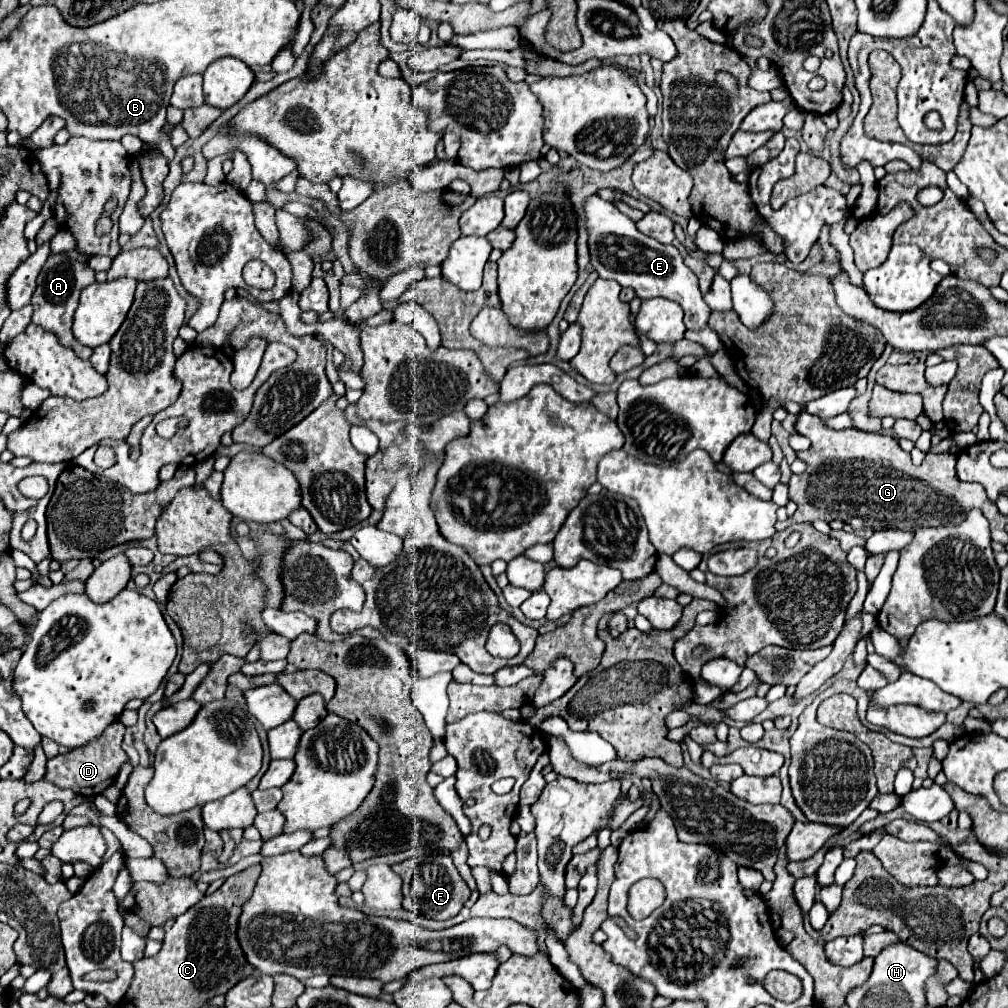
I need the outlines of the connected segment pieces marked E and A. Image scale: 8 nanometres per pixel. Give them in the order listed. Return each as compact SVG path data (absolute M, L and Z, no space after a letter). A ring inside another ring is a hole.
M590 195L584 203L586 231L590 261L602 279L614 279L622 287L632 287L640 299L666 297L676 301L686 315L686 329L704 329L710 319L710 307L706 305L694 273L684 265L680 251L674 245L662 245L660 241L640 233L624 213L620 213L612 203ZM608 259L618 263L618 269L608 267Z
M50 255L46 265L42 267L40 275L38 275L38 287L32 295L32 307L34 307L34 315L32 315L32 323L40 325L42 329L54 333L58 337L58 341L64 347L70 347L80 359L88 359L92 355L90 347L84 347L82 343L76 341L76 337L72 335L72 315L74 309L78 307L78 297L80 291L84 287L88 287L90 283L94 283L94 271L78 261L68 259L66 255Z

